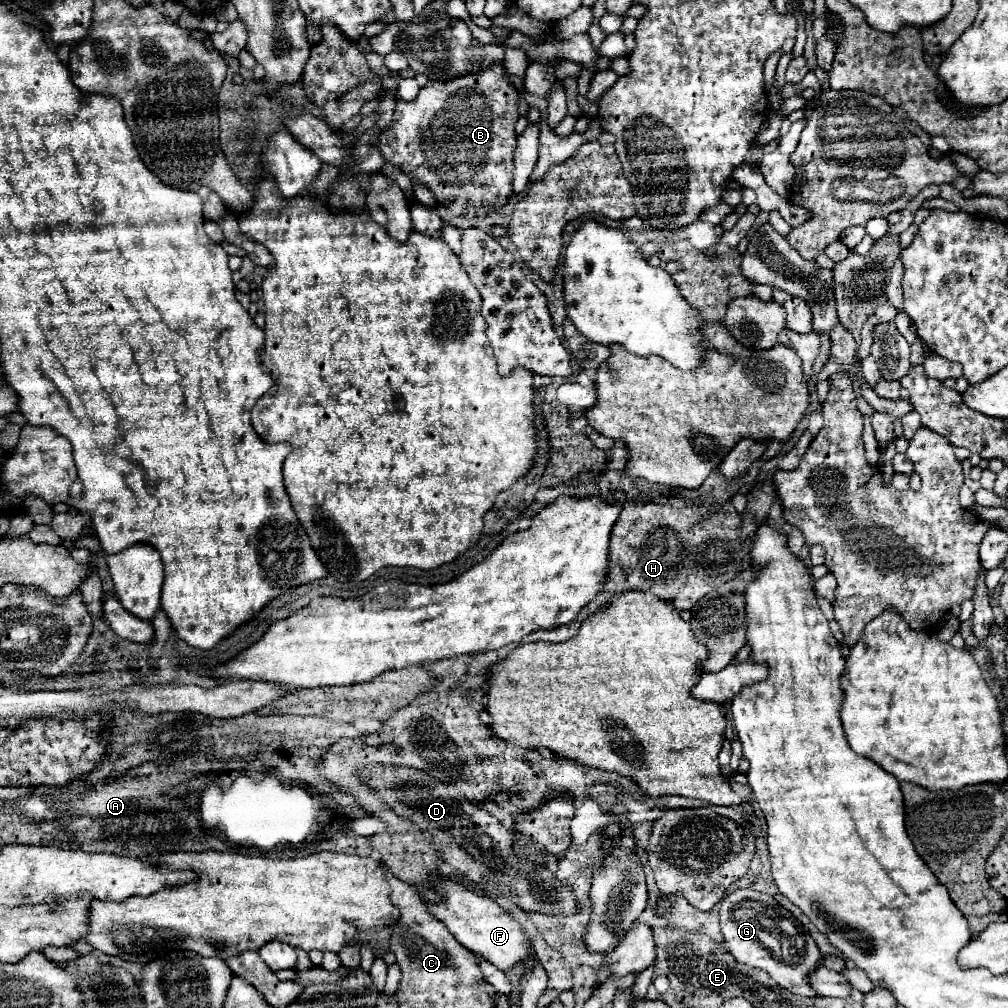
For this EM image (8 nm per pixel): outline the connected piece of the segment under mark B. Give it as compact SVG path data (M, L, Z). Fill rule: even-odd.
M494 64L488 72L480 72L480 76L464 76L464 80L444 84L428 82L412 102L398 100L390 128L378 138L380 154L384 162L400 168L406 176L426 186L440 204L450 208L452 216L484 216L488 208L502 208L512 196L512 160L516 148L514 126L520 118L518 98L518 90L508 82L508 72L502 64Z

